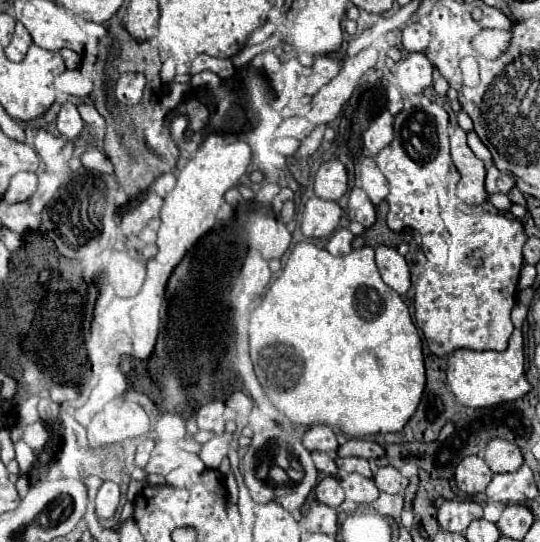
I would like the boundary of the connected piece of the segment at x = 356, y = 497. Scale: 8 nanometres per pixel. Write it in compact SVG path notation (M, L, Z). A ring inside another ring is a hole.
M343 474L341 486L345 496L357 504L371 504L375 498L379 498L379 488L375 486L373 478L363 478L361 474Z

